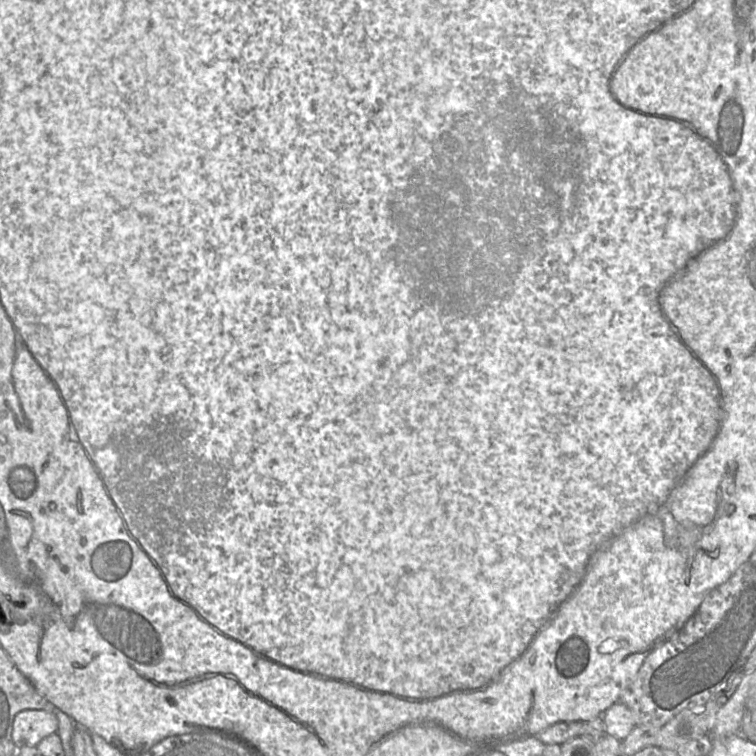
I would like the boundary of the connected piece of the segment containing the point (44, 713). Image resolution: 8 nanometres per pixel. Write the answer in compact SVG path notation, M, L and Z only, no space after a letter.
M45 709L23 710L13 721L12 740L19 750L23 747L36 747L38 743L58 729L57 716Z

